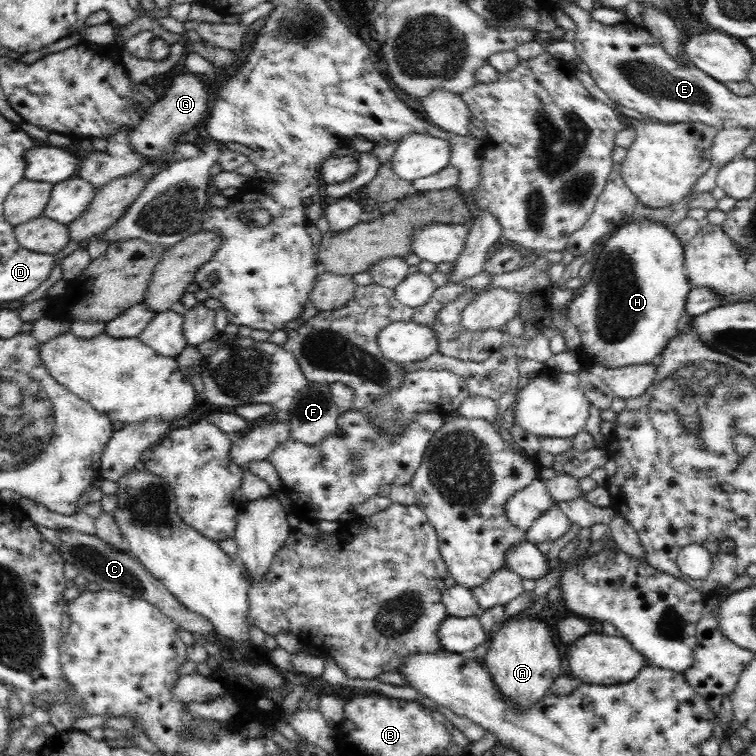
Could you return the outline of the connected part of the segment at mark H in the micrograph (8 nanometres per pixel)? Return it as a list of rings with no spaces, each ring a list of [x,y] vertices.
[[[647,219],[632,220],[618,227],[606,244],[599,247],[593,271],[565,311],[572,327],[580,333],[578,349],[582,368],[602,365],[616,369],[654,363],[668,342],[679,334],[679,321],[686,312],[687,295],[692,287],[684,267],[684,248],[668,227]]]

